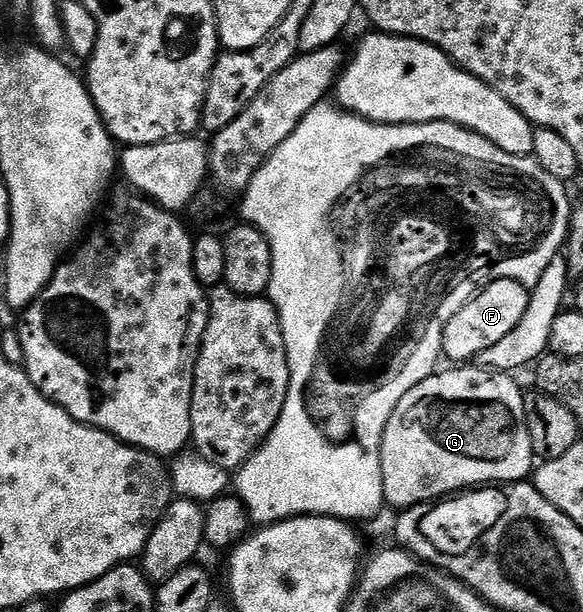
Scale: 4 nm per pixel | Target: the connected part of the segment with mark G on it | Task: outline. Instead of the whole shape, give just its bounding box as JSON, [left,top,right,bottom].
[380,368,534,512]

